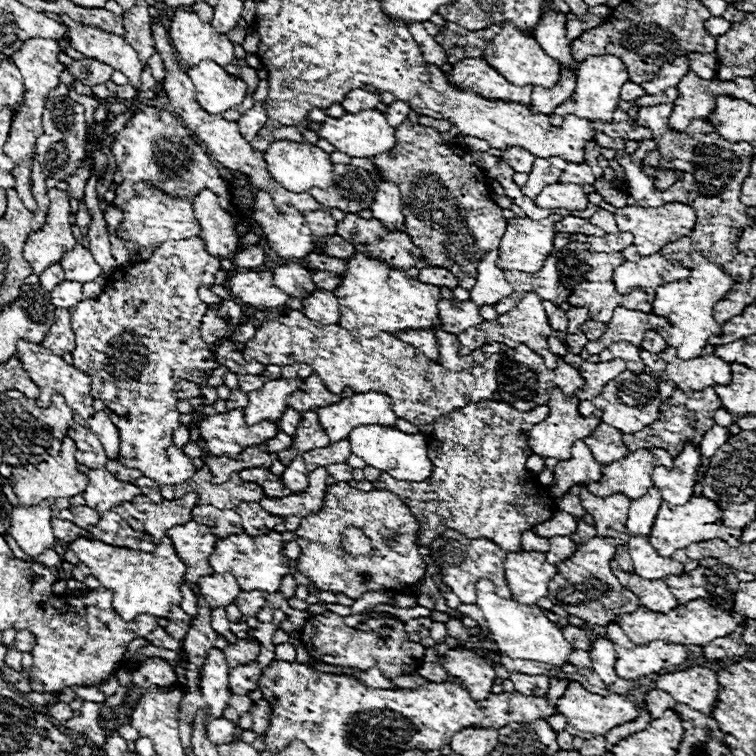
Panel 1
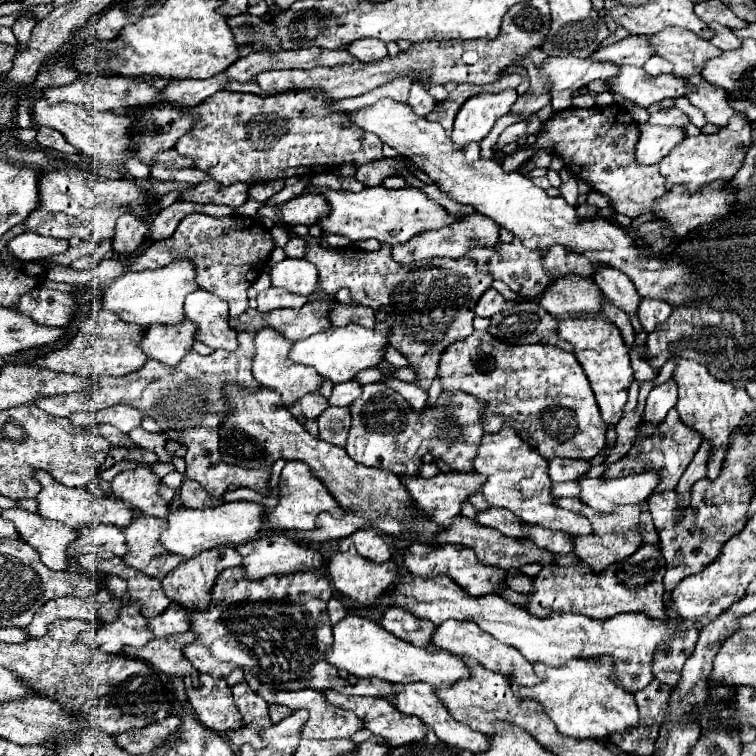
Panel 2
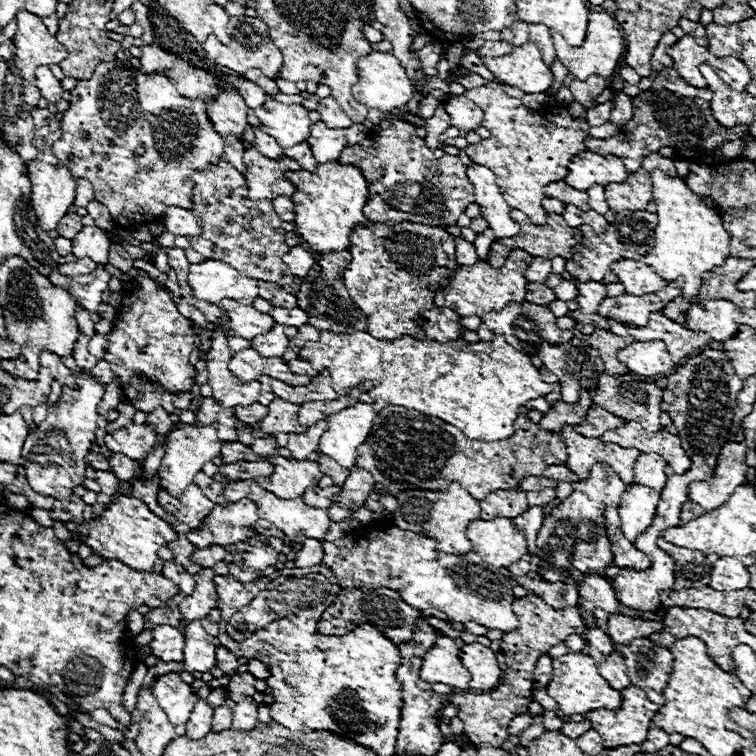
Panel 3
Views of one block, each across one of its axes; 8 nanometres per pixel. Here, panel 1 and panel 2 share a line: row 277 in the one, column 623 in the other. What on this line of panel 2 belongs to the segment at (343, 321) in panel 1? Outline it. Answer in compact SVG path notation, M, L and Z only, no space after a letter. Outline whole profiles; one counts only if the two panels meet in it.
M564 318L558 322L558 336L574 346L574 356L590 380L604 422L616 424L622 418L622 408L628 398L628 386L634 380L628 348L620 336L620 330L616 328L616 324L600 318Z

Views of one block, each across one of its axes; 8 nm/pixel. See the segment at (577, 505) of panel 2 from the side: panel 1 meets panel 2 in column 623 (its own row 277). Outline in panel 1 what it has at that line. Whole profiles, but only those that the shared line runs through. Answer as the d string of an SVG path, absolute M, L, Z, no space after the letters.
M554 250L552 254L546 256L544 266L536 274L504 270L506 280L514 286L514 292L512 292L512 296L504 296L504 300L500 300L500 304L494 306L496 312L498 314L510 312L524 298L526 292L536 292L542 300L550 300L556 306L560 306L562 302L566 302L568 296L570 296L570 292L562 286L560 272L558 272L556 264L558 264L558 252Z

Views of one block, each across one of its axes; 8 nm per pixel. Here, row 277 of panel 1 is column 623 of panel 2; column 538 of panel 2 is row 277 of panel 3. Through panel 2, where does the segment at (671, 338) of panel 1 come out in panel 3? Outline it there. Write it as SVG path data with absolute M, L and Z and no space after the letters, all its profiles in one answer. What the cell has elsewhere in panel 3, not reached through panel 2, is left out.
M658 170L652 172L654 202L658 214L658 226L654 232L654 248L642 258L648 266L666 280L674 282L678 276L684 278L682 296L694 300L700 286L702 274L724 264L730 256L730 236L722 226L722 218L716 210L708 208L698 194L694 194L682 178L670 178Z

